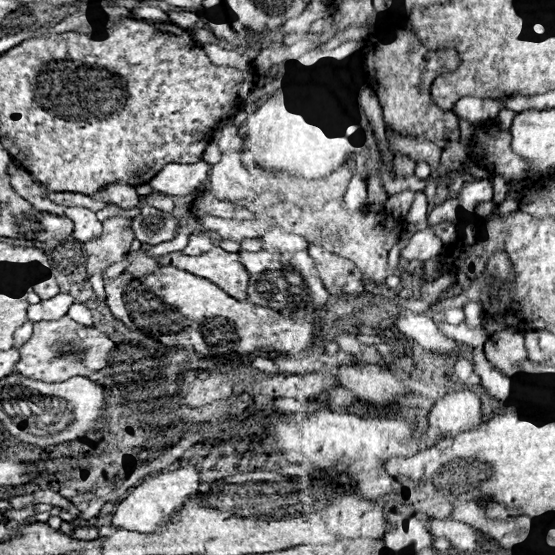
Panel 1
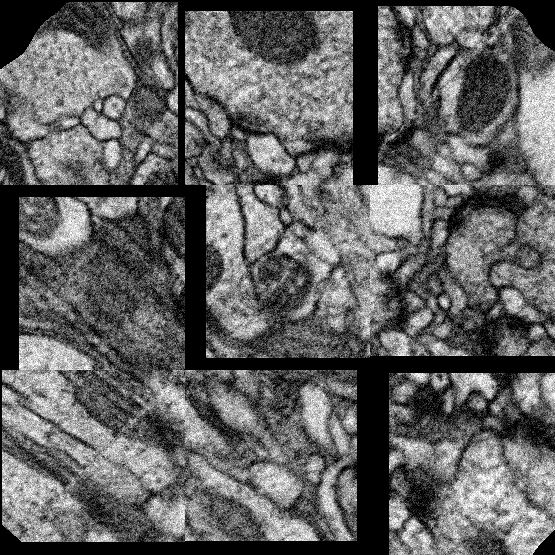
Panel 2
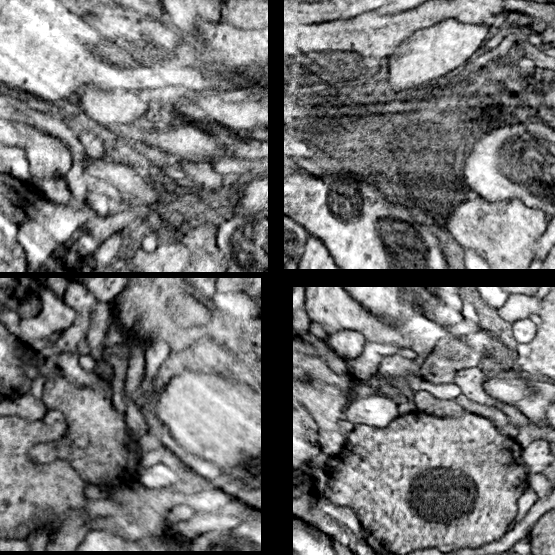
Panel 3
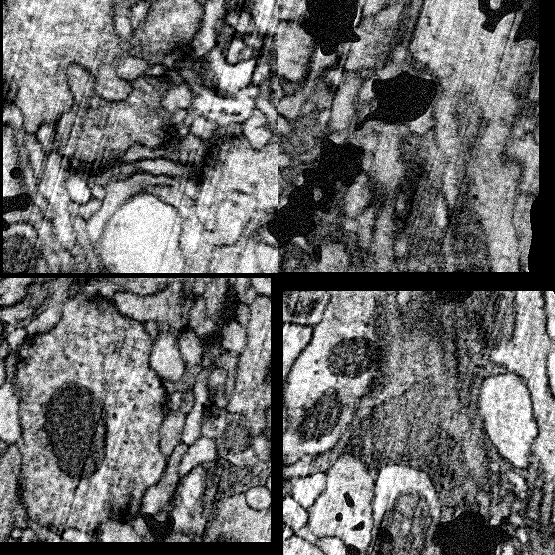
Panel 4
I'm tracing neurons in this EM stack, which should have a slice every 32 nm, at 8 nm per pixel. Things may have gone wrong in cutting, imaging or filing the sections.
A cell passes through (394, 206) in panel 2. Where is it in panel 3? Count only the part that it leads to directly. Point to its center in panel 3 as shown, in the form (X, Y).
(217, 420)

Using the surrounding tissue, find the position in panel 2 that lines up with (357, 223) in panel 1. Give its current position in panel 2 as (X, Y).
(371, 279)

